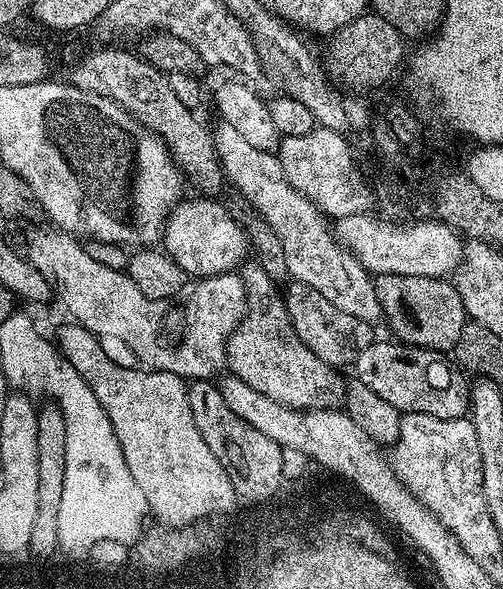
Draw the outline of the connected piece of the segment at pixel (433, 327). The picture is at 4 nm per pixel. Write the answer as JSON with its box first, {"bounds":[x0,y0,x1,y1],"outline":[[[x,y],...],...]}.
{"bounds":[374,274,469,352],"outline":[[[378,274],[374,278],[380,313],[392,325],[392,330],[399,341],[410,346],[421,346],[427,350],[441,352],[455,351],[458,336],[469,321],[464,310],[462,296],[458,296],[455,285],[443,278],[426,276],[394,276]]]}

